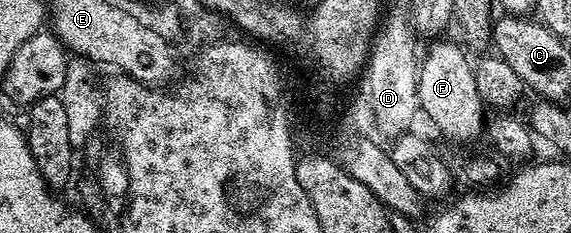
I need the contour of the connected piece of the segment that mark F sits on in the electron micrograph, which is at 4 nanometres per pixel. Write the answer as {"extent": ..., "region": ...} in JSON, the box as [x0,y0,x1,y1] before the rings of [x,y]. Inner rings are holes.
{"extent":[418,41,484,145],"region":[[[434,41],[430,48],[420,59],[418,68],[418,97],[421,114],[427,115],[428,118],[434,119],[434,123],[454,142],[454,145],[470,145],[478,134],[480,136],[484,131],[484,102],[480,97],[480,93],[476,89],[476,77],[471,60],[466,60],[467,52],[461,46],[457,47],[454,43],[438,43],[442,41]]]}

